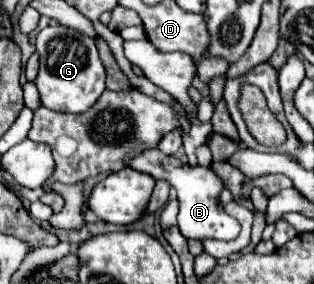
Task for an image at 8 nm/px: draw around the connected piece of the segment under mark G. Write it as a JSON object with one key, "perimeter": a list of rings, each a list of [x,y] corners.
{"perimeter":[[[46,26],[36,36],[36,52],[40,54],[40,72],[36,78],[36,88],[42,98],[42,106],[58,112],[82,114],[104,92],[106,70],[100,62],[96,44],[90,36],[64,26]]]}

